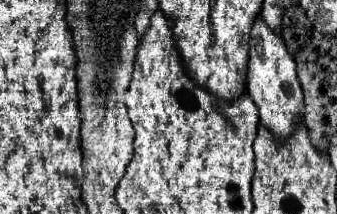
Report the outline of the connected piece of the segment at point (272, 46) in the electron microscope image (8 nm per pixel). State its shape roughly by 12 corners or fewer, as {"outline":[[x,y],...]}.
{"outline":[[261,16],[251,28],[247,94],[287,138],[303,114],[297,64]]}

